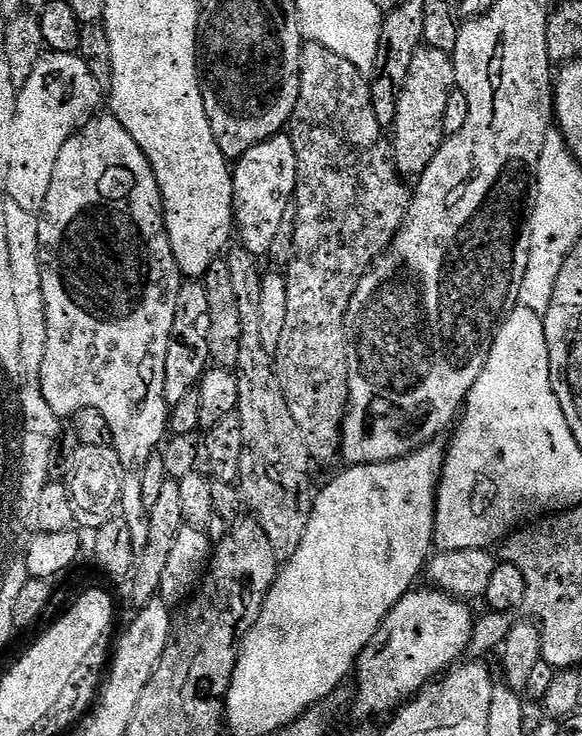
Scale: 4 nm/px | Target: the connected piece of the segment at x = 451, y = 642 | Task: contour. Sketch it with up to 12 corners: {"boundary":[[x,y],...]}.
{"boundary":[[416,588],[359,656],[366,711],[393,713],[467,653],[475,614]]}

